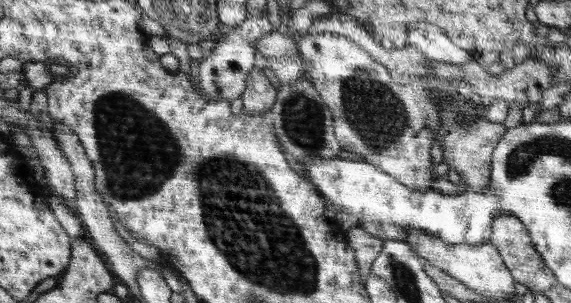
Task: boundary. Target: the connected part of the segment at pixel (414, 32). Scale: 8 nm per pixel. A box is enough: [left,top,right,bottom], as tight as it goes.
[407,22,474,63]

